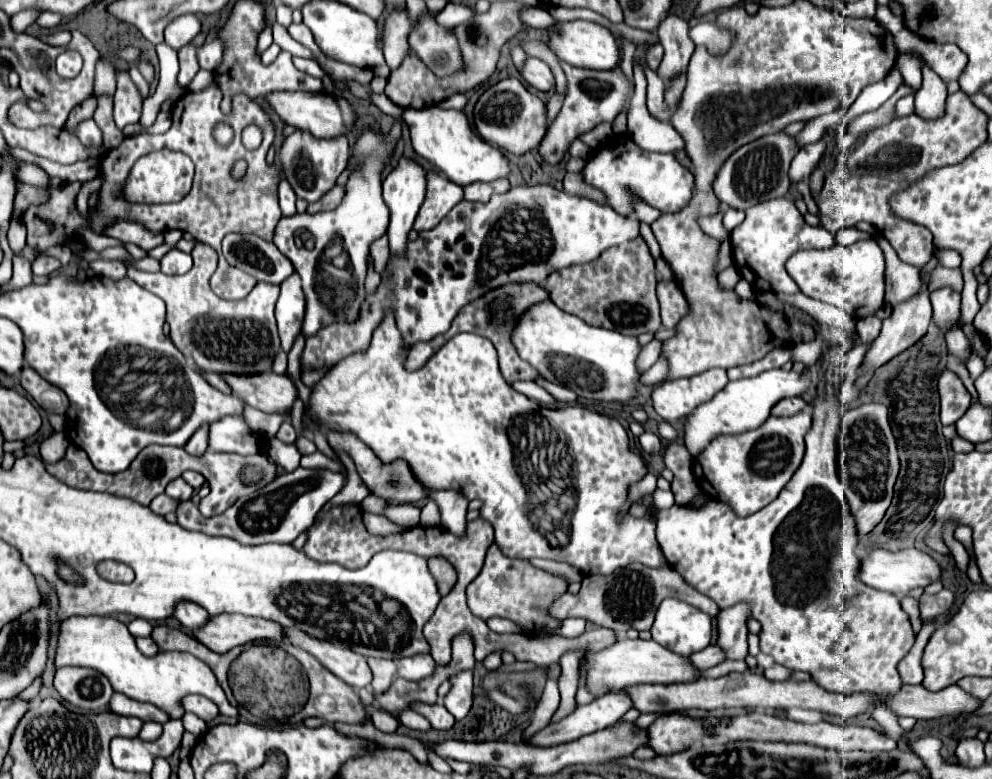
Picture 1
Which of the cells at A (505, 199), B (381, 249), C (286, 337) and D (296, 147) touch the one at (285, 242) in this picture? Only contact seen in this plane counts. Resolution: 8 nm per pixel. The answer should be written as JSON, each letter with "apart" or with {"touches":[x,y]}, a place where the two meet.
{"A":{"touches":[341,322]},"B":{"touches":[373,241]},"C":{"touches":[304,297]},"D":{"touches":[347,158]}}

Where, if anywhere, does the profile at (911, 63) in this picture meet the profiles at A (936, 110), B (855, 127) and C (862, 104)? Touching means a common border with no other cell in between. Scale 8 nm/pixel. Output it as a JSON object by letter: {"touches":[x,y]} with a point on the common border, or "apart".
{"A":{"touches":[922,76]},"B":{"touches":[909,85]},"C":{"touches":[899,73]}}

